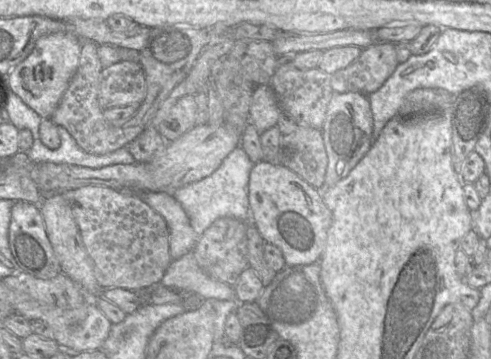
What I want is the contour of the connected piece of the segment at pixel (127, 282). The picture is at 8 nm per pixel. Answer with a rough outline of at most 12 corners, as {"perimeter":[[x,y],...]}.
{"perimeter":[[87,185],[70,206],[103,289],[144,293],[172,261],[140,193]]}

